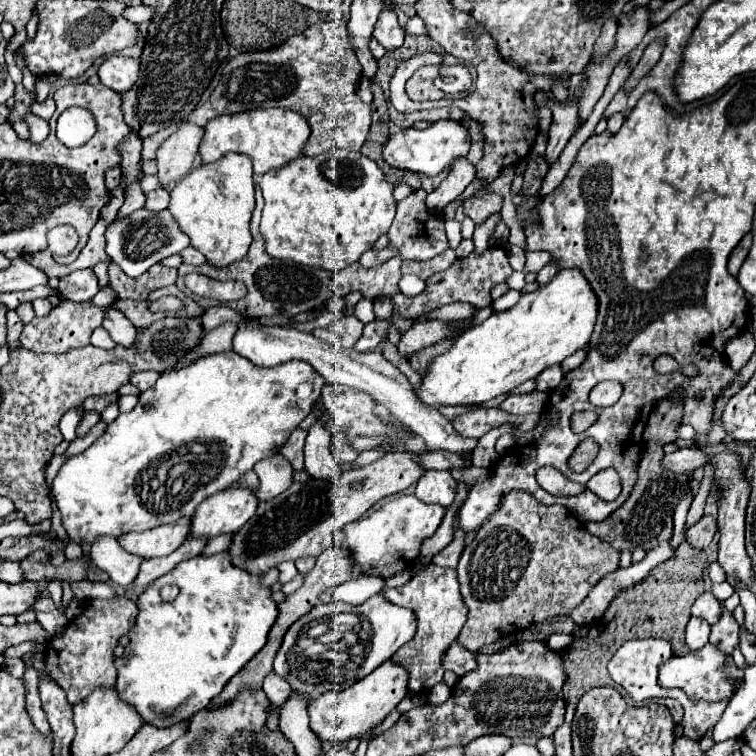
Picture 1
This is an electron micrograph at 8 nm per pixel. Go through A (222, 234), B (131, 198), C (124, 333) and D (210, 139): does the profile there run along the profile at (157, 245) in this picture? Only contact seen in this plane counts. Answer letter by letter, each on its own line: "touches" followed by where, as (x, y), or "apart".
A: touches (178, 226)
B: touches (129, 215)
C: apart
D: apart

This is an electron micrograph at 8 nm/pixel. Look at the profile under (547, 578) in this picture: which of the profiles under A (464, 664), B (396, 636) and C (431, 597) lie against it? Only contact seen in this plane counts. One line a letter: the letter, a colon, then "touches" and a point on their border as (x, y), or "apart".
A: touches (464, 647)
B: apart
C: touches (462, 600)

